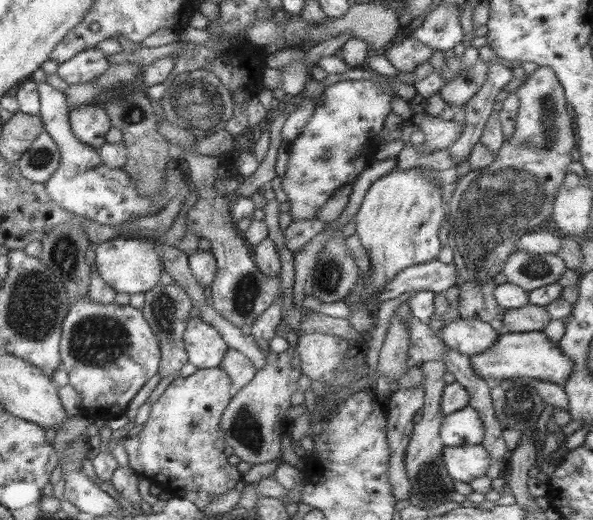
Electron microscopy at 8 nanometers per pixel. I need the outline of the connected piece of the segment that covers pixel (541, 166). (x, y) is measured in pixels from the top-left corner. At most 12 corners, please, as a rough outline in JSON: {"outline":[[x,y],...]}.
{"outline":[[538,66],[514,132],[447,204],[460,318],[502,332],[493,298],[520,236],[549,225],[575,145]]}

